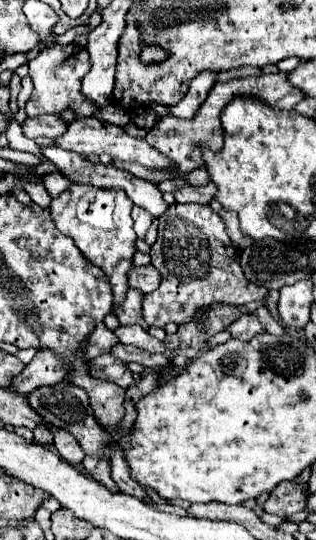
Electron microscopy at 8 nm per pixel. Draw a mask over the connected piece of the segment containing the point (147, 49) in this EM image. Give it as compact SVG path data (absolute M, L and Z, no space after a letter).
M144 45L142 47L142 61L150 63L150 61L164 61L168 57L168 53L160 47L150 47L150 45Z

